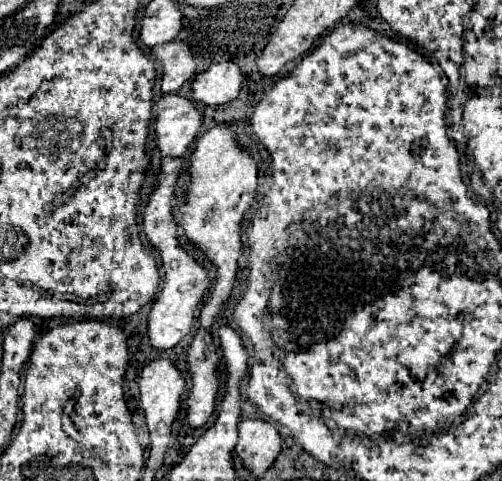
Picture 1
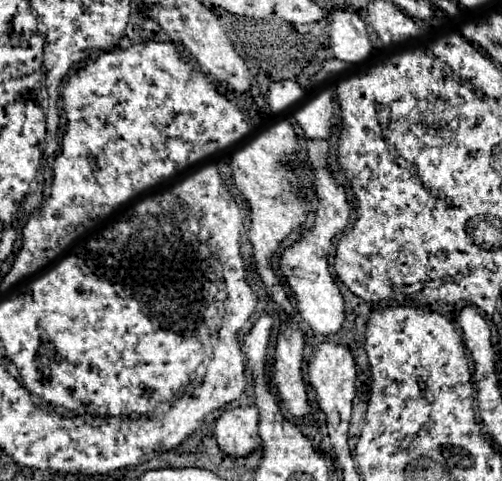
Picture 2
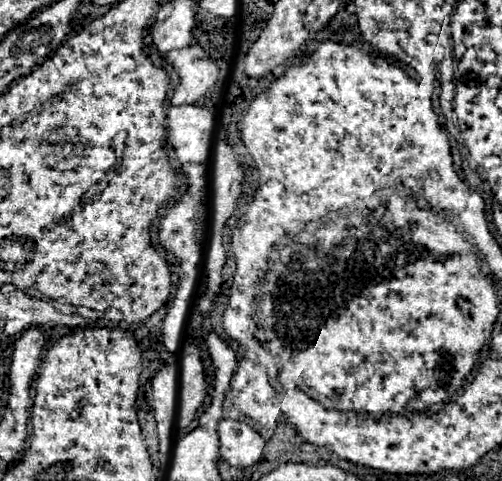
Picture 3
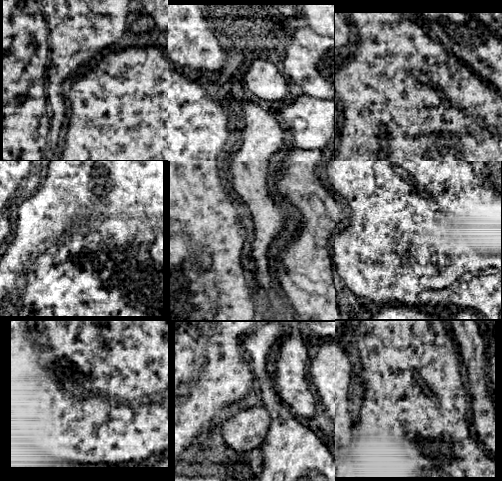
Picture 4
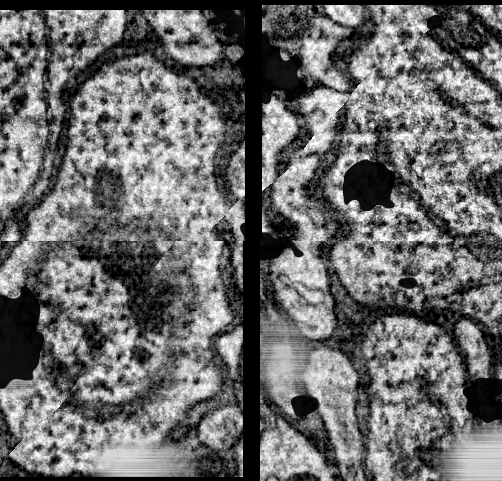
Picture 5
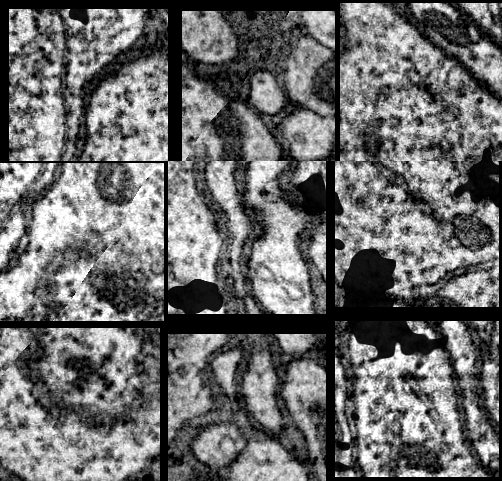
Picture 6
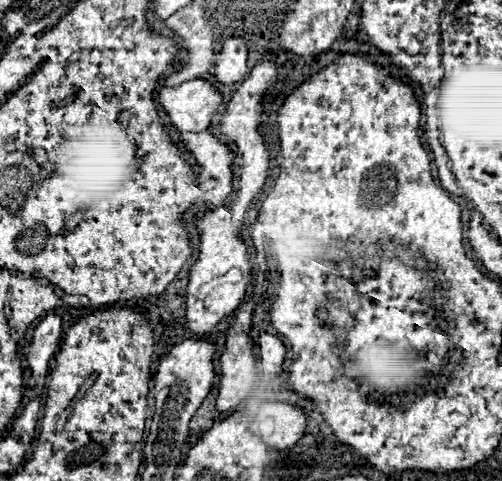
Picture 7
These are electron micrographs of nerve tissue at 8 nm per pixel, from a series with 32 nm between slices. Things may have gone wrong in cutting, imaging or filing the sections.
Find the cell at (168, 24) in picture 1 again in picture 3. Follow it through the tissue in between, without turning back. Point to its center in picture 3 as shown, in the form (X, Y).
(175, 26)

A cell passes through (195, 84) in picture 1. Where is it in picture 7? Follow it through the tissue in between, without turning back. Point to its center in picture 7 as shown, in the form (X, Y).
(232, 68)

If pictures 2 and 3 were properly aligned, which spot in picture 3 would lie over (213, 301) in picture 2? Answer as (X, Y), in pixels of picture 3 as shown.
(261, 320)

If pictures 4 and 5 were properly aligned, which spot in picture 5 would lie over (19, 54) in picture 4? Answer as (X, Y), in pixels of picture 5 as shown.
(17, 56)

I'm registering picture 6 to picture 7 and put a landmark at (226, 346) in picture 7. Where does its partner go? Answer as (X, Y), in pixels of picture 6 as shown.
(268, 363)

